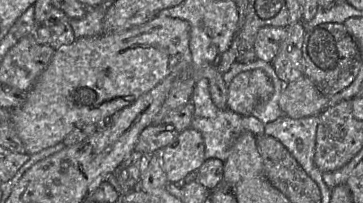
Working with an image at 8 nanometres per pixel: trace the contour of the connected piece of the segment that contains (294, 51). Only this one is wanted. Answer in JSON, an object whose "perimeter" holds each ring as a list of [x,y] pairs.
{"perimeter":[[[299,21],[285,28],[286,39],[281,43],[279,51],[271,64],[284,83],[290,83],[301,78],[302,67],[302,46],[304,42],[304,22]]]}

